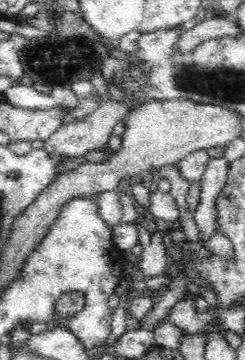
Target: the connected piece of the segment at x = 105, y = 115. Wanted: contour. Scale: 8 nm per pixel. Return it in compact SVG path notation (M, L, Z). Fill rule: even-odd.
M103 99L100 108L92 112L90 116L83 119L75 119L68 124L61 124L56 127L44 140L43 149L49 153L60 154L64 157L81 159L86 152L96 147L106 146L108 137L111 135L112 128L120 121L124 120L132 108L132 103L128 100L116 102L113 99Z

